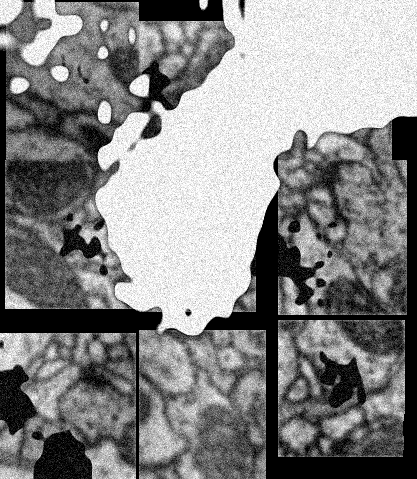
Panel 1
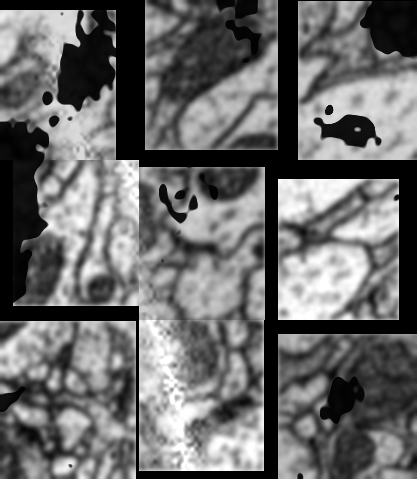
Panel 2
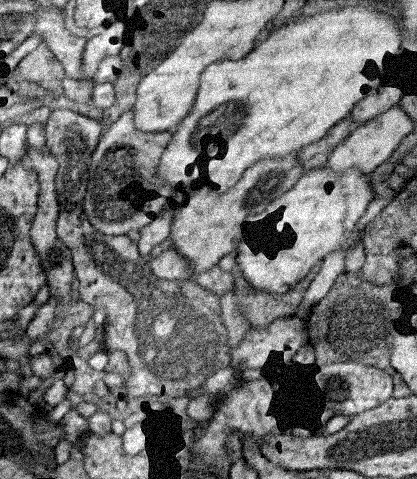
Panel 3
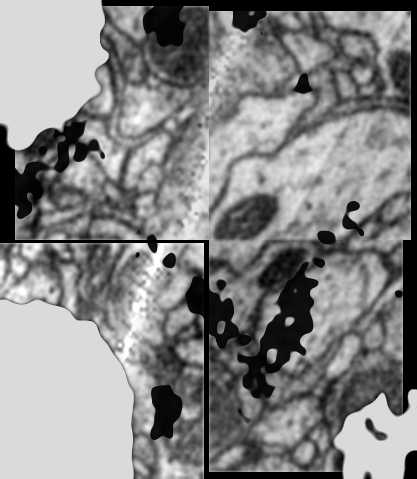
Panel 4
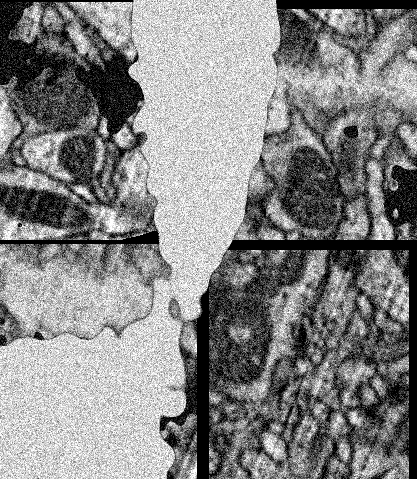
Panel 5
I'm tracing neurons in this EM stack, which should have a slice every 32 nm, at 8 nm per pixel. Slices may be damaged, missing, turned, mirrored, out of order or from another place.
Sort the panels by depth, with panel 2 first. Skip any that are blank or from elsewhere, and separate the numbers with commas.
2, 1, 5, 4, 3

